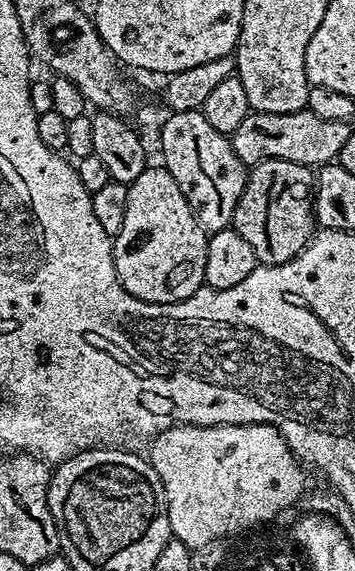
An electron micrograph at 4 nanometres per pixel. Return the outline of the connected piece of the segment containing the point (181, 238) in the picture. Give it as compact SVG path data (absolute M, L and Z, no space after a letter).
M146 166L143 174L129 185L127 215L123 218L123 230L112 237L113 271L127 294L152 304L178 304L183 298L195 294L205 284L205 245L207 234L198 226L179 182L171 178L164 166Z

